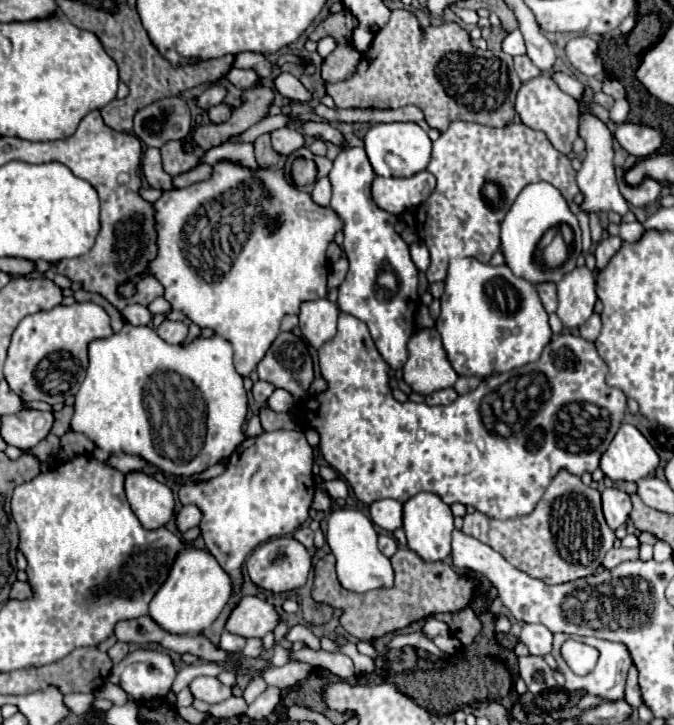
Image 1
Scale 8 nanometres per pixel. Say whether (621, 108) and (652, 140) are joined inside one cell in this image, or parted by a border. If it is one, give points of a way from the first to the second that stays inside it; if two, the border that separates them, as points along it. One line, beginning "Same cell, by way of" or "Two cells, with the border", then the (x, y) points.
Two cells, with the border (613, 134), (614, 130), (616, 130), (616, 124), (622, 124), (622, 122), (628, 121)

